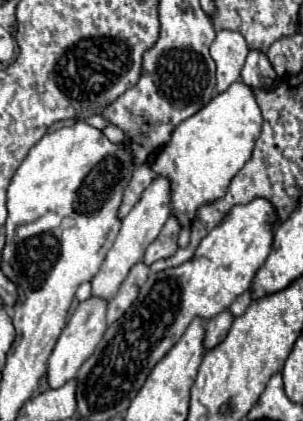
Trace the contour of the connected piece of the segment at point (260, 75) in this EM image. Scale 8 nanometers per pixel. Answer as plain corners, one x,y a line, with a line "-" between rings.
250,51
248,53
244,69
242,69
240,75
242,75
242,83
246,83
252,89
256,89
256,87
270,89
278,81
268,57
264,53
260,53
260,51

